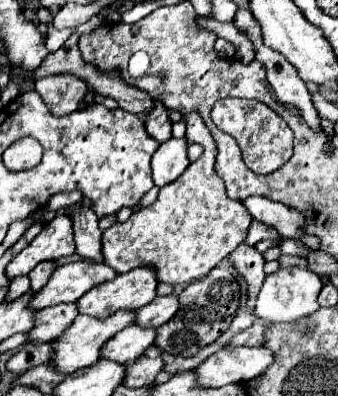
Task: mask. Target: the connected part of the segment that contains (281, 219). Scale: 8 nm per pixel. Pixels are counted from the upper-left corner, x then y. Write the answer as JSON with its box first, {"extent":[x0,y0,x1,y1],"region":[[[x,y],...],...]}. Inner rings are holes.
{"extent":[242,197,308,247],"region":[[[248,197],[242,203],[246,205],[246,209],[250,211],[252,217],[264,221],[266,225],[276,227],[276,231],[280,233],[280,237],[294,239],[296,243],[300,243],[302,247],[306,247],[304,241],[302,241],[302,237],[306,235],[306,223],[308,223],[308,219],[306,219],[304,213],[300,213],[298,209],[292,209],[288,205],[270,201],[266,197]]]}

